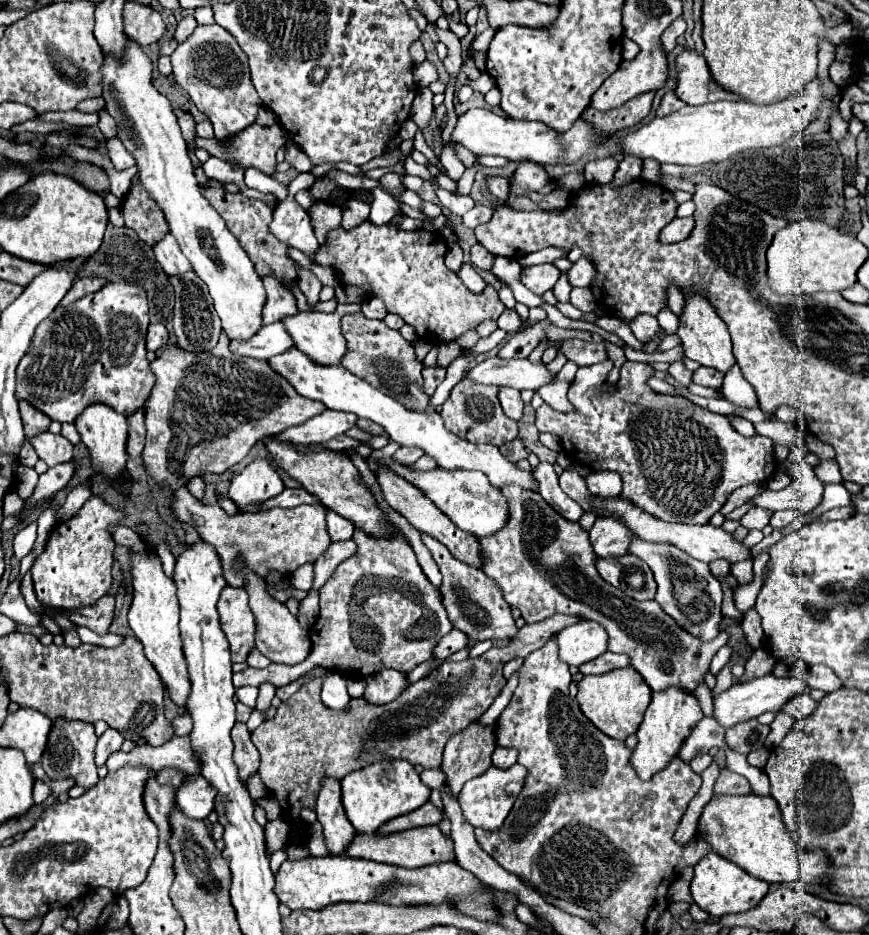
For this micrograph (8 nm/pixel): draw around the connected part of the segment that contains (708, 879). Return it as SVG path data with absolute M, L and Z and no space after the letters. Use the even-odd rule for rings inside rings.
M709 852L707 856L703 856L697 862L695 876L693 876L689 888L691 888L693 902L701 910L705 910L709 916L721 918L725 914L737 914L737 912L747 912L749 908L755 908L761 902L761 898L765 896L765 892L769 890L769 884L763 880L755 880L753 876L741 872L741 868L737 868L729 860Z

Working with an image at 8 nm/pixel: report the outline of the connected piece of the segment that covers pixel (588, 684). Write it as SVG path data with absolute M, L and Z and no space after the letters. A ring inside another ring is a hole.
M615 668L599 676L583 676L583 680L577 684L577 702L581 712L609 738L625 740L627 736L635 734L643 714L651 702L651 688L645 684L645 680L639 676L633 668Z

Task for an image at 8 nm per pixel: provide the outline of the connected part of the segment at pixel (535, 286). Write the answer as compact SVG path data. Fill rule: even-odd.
M539 264L539 266L529 266L523 268L519 280L535 294L545 294L547 290L551 290L555 286L555 282L559 280L561 272L551 266L551 264Z

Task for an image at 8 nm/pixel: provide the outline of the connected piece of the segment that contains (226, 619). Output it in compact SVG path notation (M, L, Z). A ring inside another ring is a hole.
M227 586L217 602L221 616L221 630L229 640L229 652L233 662L245 662L255 648L257 622L249 608L249 596L241 588Z

